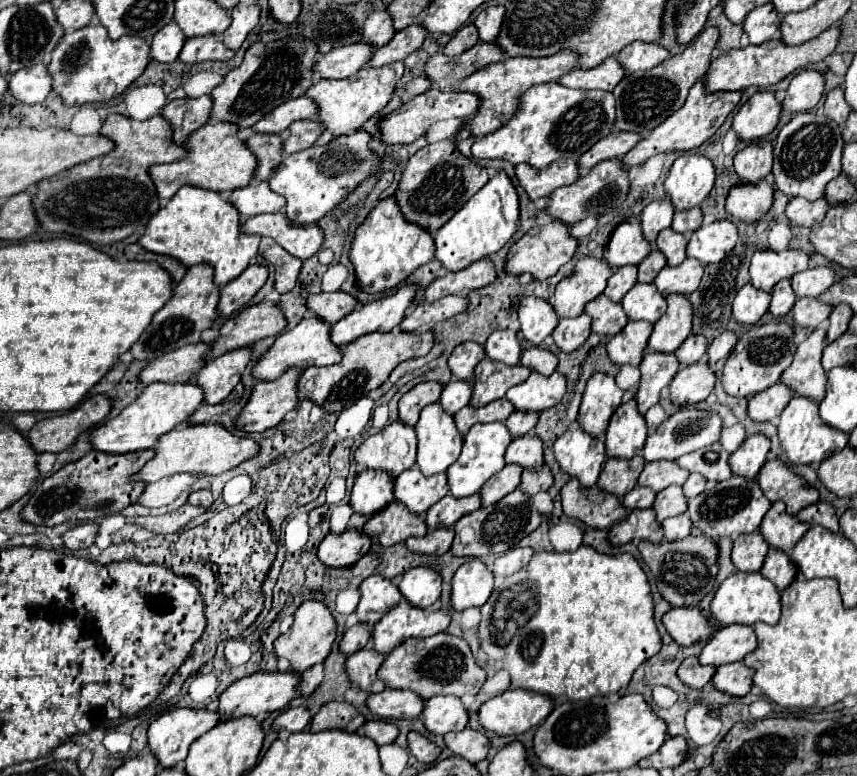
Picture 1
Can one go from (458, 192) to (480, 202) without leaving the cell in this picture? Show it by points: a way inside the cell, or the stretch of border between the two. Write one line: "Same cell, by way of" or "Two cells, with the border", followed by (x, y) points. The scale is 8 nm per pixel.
Two cells, with the border (432, 234), (441, 229), (447, 221), (450, 221), (451, 217), (454, 217), (455, 213), (460, 211), (461, 207), (489, 182), (491, 174)

